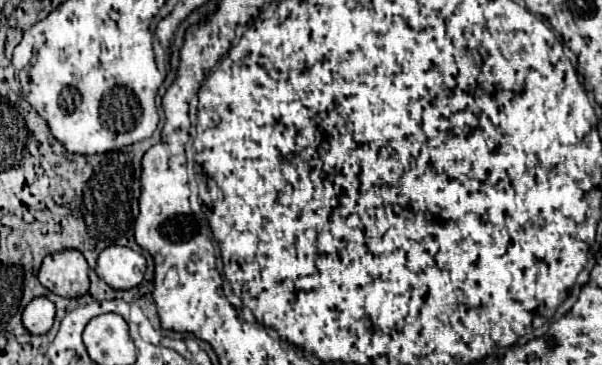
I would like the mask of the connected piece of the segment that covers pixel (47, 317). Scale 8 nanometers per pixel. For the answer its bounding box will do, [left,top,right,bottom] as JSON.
[23,297,55,335]

